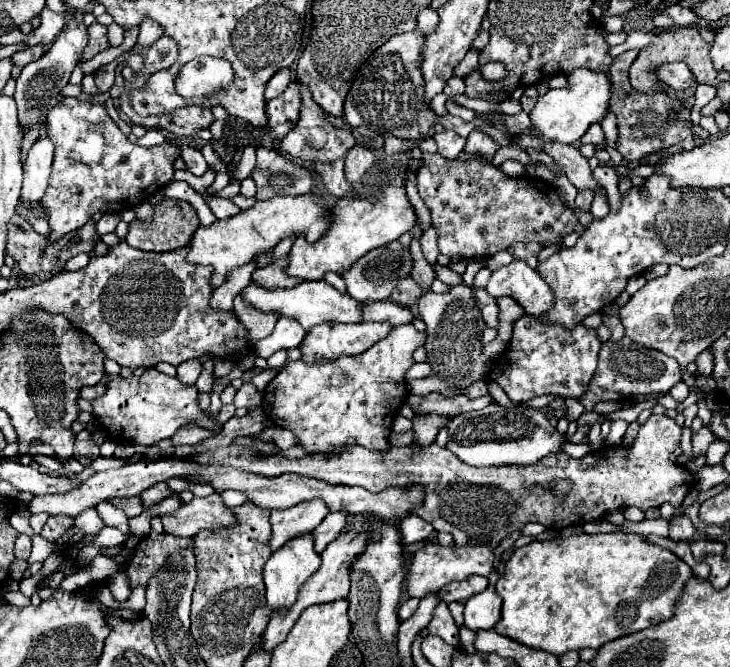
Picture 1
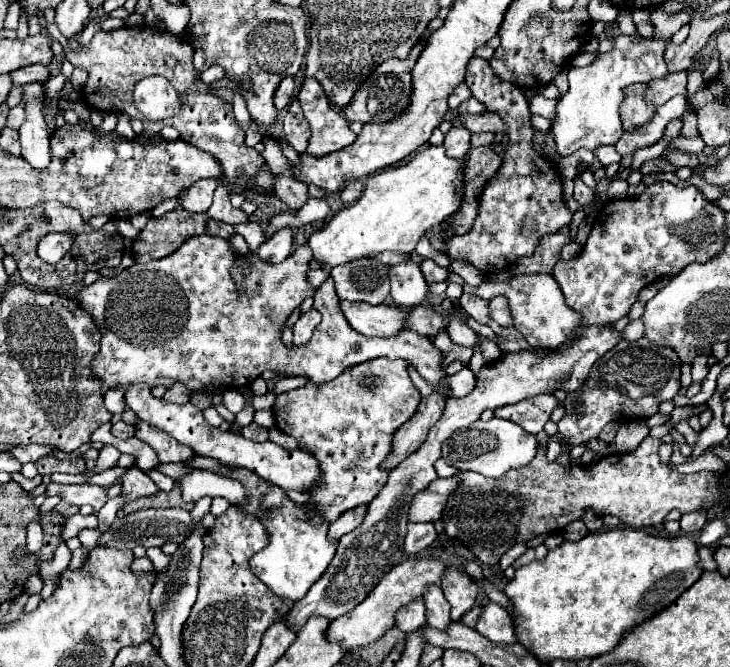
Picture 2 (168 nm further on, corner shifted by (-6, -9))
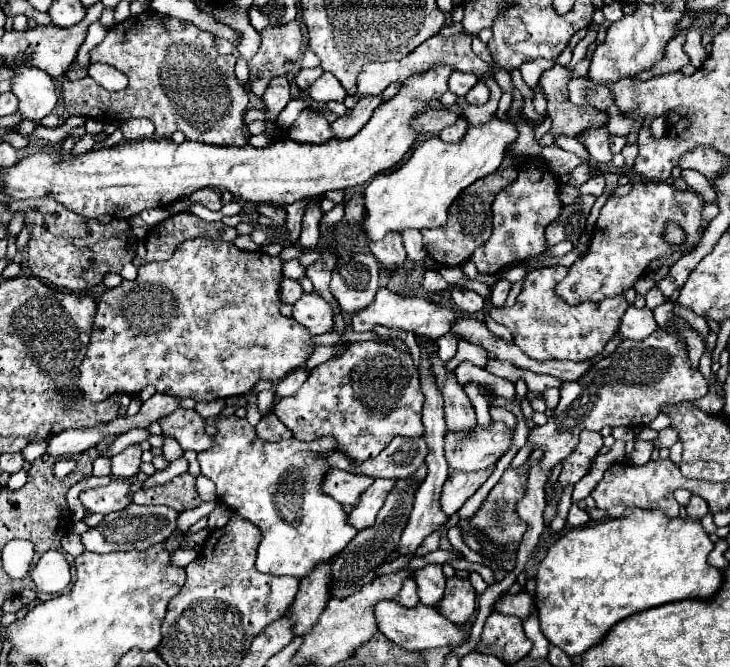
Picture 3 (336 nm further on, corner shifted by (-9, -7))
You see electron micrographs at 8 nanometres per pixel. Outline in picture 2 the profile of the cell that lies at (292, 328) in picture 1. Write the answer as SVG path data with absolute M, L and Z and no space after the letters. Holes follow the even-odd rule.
M311 309L299 317L299 321L293 325L293 345L295 347L301 347L311 339L319 319L321 319L321 315L315 309Z

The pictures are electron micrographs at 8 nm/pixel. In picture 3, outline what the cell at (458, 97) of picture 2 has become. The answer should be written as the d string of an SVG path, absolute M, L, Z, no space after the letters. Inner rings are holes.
M454 71L450 75L450 81L448 81L448 87L452 93L456 93L458 97L464 97L474 85L478 83L478 77L472 75L472 73L460 73L460 71Z

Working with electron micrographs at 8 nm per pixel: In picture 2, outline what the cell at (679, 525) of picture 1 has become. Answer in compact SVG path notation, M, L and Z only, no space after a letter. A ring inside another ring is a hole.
M693 511L693 513L687 513L681 517L681 533L695 533L695 531L701 531L707 523L707 513L703 511Z

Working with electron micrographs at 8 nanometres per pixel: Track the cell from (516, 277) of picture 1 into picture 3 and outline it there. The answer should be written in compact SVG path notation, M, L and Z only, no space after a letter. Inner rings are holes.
M564 266L534 269L526 275L516 303L508 309L492 309L490 317L496 323L502 323L514 335L514 343L536 361L548 359L570 359L570 361L588 361L602 353L606 343L618 331L624 311L630 307L624 295L606 297L598 303L586 301L580 305L566 305L554 293L554 285L566 277L568 268Z

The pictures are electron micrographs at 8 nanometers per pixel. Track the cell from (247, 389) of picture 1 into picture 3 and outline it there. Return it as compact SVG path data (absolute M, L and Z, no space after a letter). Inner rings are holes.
M306 367L294 369L288 377L284 377L284 379L276 385L276 393L278 393L280 397L288 397L288 395L296 393L296 391L302 387L302 383L308 379L308 375L310 375L310 371L308 371Z

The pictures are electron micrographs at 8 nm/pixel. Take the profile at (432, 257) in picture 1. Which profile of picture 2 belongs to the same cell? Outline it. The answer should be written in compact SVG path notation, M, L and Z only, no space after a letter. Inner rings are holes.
M423 259L423 261L421 261L421 271L423 271L427 283L447 281L447 269L445 269L445 267L439 267L433 259Z

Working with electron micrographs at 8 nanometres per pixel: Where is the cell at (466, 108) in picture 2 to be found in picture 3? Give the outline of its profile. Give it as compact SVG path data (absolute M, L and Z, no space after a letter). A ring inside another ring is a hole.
M478 81L478 83L476 83L476 85L466 93L464 101L470 103L470 105L484 105L484 103L488 101L488 97L490 97L488 87L486 87L482 81Z

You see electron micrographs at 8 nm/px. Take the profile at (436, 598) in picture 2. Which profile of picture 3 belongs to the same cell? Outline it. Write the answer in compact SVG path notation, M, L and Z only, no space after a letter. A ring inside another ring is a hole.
M424 565L414 573L414 579L418 583L420 603L436 607L444 595L444 583L446 583L442 575L442 565Z

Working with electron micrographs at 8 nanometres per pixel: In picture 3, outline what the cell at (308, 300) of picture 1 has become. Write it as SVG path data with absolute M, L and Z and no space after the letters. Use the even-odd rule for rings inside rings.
M380 289L374 303L368 305L366 309L362 309L362 313L356 313L352 317L352 329L354 331L372 331L376 325L384 325L384 327L392 327L392 329L404 329L404 331L412 331L416 335L424 335L430 339L438 339L442 335L446 335L452 327L454 321L458 321L462 315L456 309L432 303L428 299L420 299L420 297L402 297L394 291L388 289Z

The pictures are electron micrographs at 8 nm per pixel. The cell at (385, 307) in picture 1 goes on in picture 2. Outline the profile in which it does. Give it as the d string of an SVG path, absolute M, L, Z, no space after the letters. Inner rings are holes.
M419 305L407 313L405 327L409 331L415 331L419 335L429 337L429 335L437 335L439 331L443 331L447 327L447 319L441 317L437 311Z

